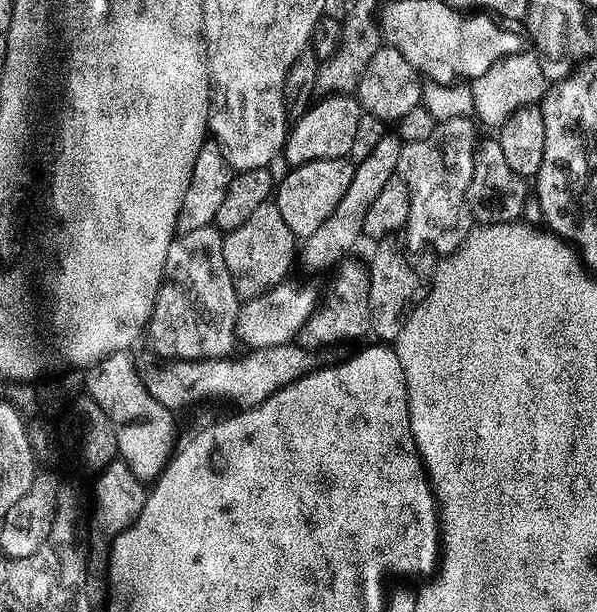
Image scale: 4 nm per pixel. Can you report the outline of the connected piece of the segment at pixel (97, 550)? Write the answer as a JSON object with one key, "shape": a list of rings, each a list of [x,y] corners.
{"shape":[[[118,459],[112,462],[108,468],[100,470],[97,486],[93,493],[97,496],[97,502],[91,505],[91,532],[89,544],[91,556],[89,558],[89,591],[90,594],[104,594],[107,589],[107,562],[109,550],[118,536],[125,529],[131,527],[139,519],[145,507],[147,496],[146,482],[141,481],[129,470],[126,462]]]}

